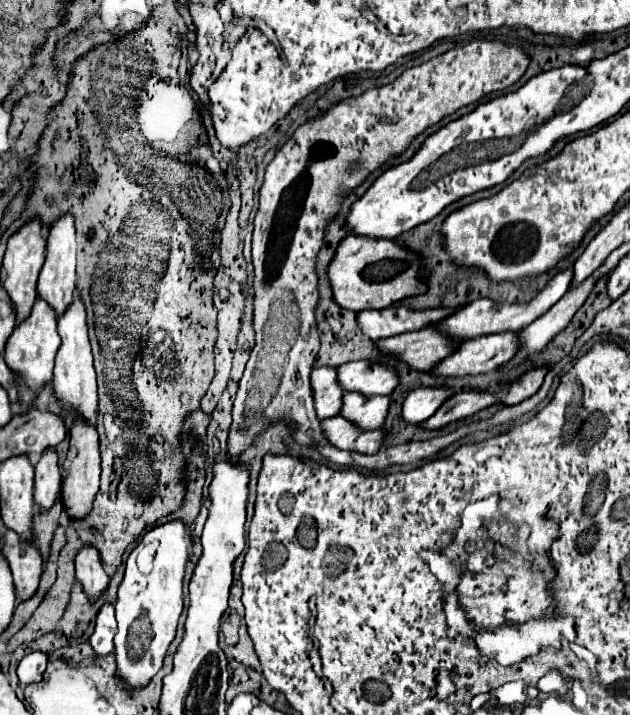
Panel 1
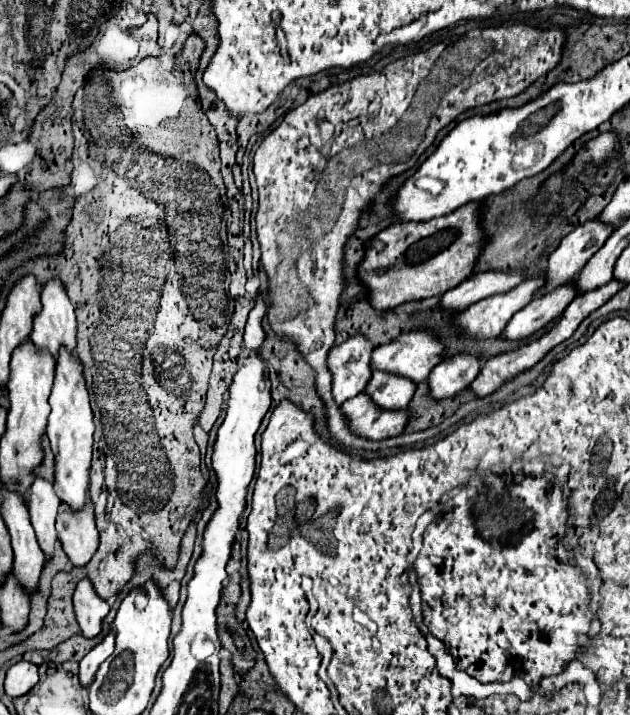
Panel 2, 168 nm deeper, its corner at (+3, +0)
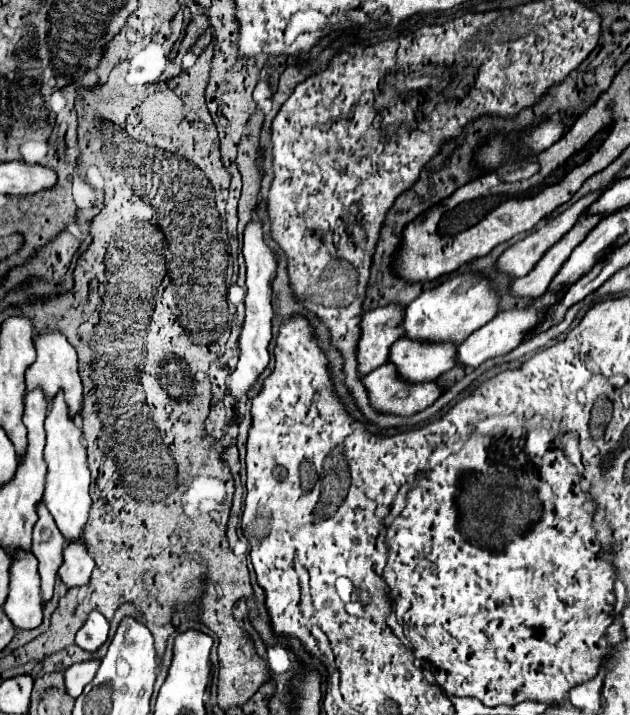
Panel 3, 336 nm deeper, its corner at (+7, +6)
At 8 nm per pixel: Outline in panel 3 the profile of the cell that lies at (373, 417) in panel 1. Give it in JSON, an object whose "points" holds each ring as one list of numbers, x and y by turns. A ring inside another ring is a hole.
{"points":[[400,338,392,344,388,362,396,366,400,380,420,384,436,380,454,368,452,352,456,352,456,348,424,348,424,344,412,344,412,340]]}

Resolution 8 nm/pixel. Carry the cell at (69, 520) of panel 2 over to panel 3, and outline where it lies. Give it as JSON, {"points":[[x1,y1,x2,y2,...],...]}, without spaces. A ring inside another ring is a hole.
{"points":[[84,538,72,540,64,548,64,562,58,570,60,578,66,582,68,588,72,586,84,586,90,580,94,568,94,560,88,556,88,546]]}

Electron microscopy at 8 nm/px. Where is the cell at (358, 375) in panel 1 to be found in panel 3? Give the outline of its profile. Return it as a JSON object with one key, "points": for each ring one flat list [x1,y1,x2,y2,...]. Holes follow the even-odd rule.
{"points":[[462,274,452,276,444,284,422,292,412,304,408,304,402,320,404,338,418,342,434,342,434,344,460,344,474,330,484,326,496,316,498,300,490,290,486,278,478,274]]}

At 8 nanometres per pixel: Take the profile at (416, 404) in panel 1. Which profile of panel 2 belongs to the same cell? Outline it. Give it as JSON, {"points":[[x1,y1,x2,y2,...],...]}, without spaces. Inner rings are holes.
{"points":[[454,354,442,360,432,374,428,376,430,382,430,396,434,400,452,398,460,390,464,390,480,372,480,356,478,354]]}

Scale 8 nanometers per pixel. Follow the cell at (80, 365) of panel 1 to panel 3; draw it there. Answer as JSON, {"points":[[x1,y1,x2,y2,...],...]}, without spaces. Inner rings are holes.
{"points":[[58,392,50,400,50,410,46,416,46,448,44,460,48,466,46,472,46,490,44,490,44,504,48,512,54,516,56,526,64,534,66,542,80,538,84,524,88,520,88,508,92,504,88,488,90,488,90,470,88,470,88,456,86,446,82,444,82,430,72,422,70,408,64,400,64,392]]}

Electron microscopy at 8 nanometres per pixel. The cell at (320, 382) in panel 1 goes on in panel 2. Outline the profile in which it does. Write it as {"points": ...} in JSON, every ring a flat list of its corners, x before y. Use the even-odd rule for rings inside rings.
{"points":[[352,336,330,350,328,366,332,370,332,394,338,404,360,394,368,378,372,378,372,350,372,344,362,336]]}

